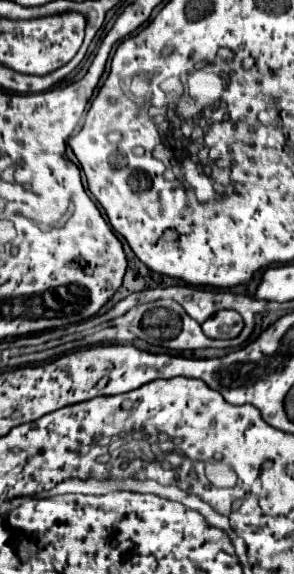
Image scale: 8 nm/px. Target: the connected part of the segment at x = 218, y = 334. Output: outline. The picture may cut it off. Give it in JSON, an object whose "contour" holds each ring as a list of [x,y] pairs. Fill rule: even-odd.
{"contour":[[[220,310],[202,324],[204,334],[208,338],[218,338],[218,340],[236,338],[242,328],[244,328],[244,320],[234,310]]]}

